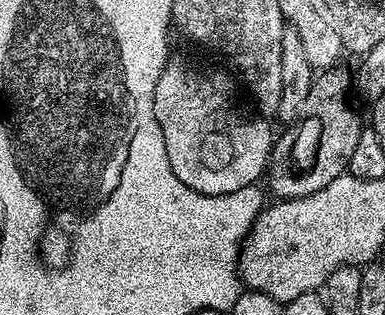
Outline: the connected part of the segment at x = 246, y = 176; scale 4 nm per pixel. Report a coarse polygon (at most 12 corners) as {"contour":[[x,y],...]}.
{"contour":[[166,63],[153,95],[175,178],[208,196],[254,187],[275,143]]}

